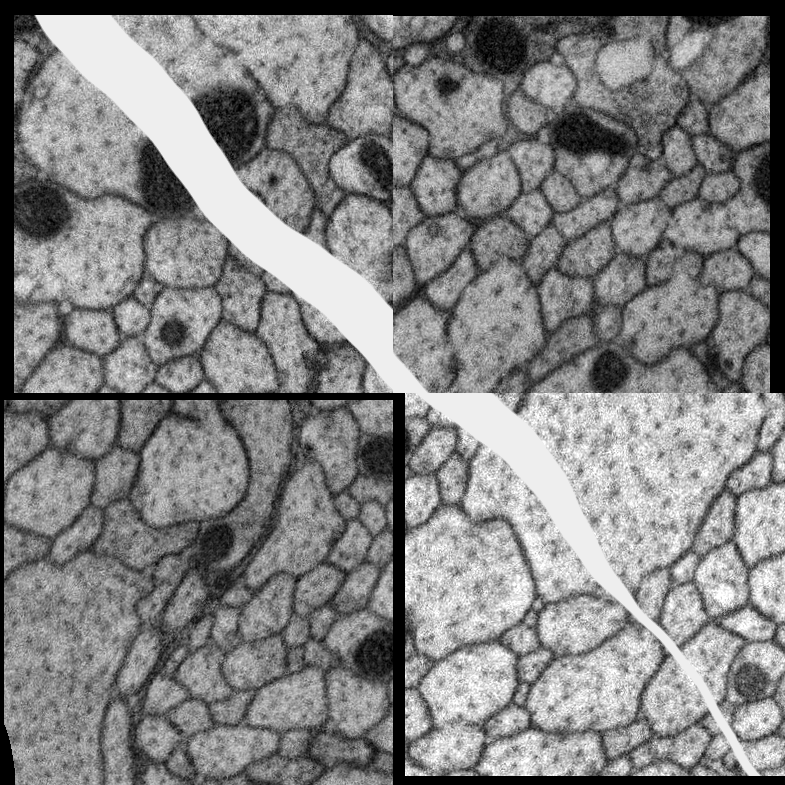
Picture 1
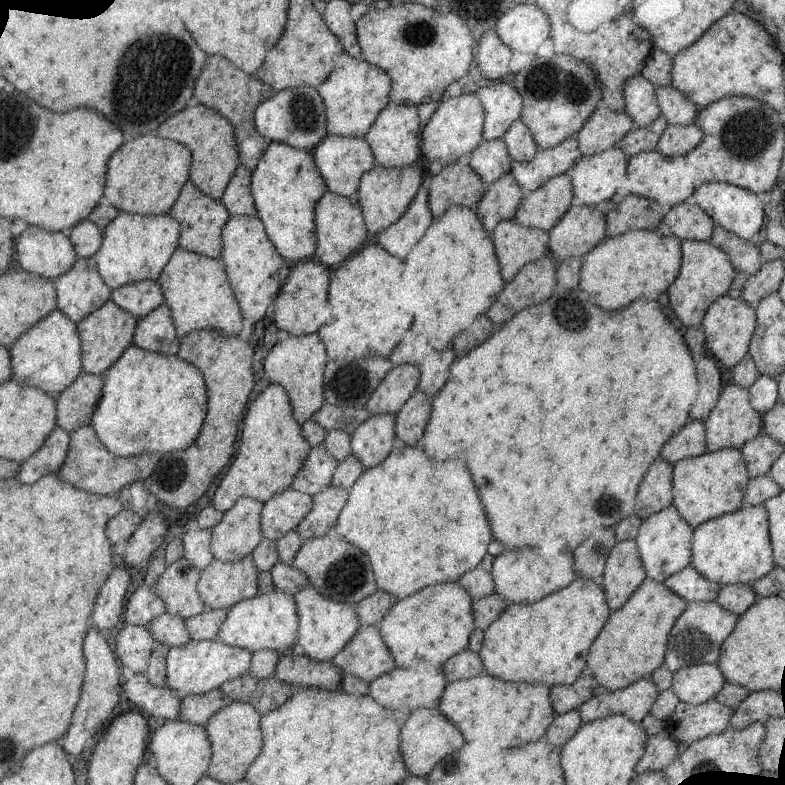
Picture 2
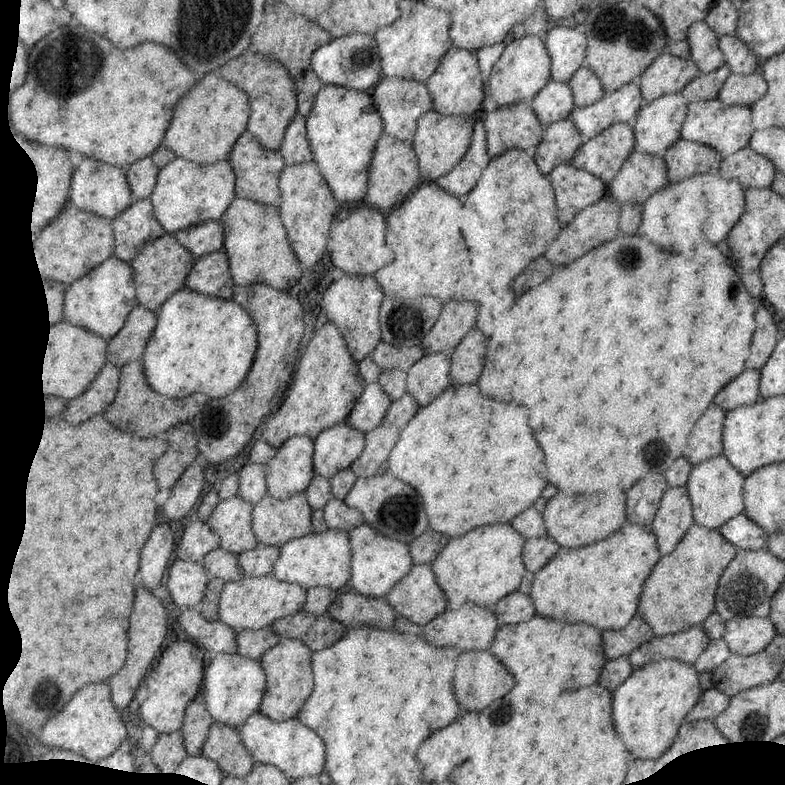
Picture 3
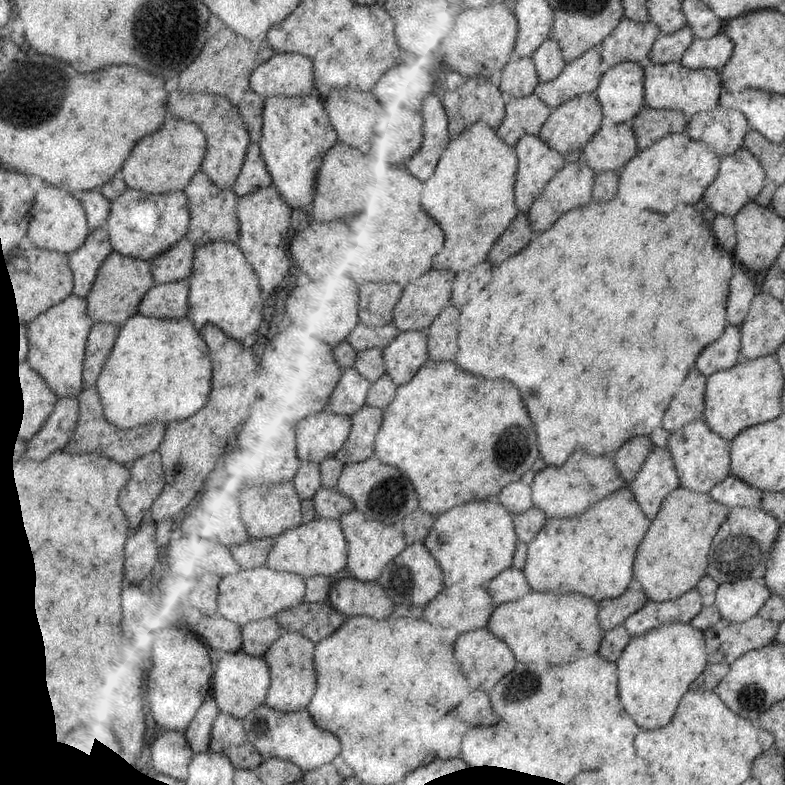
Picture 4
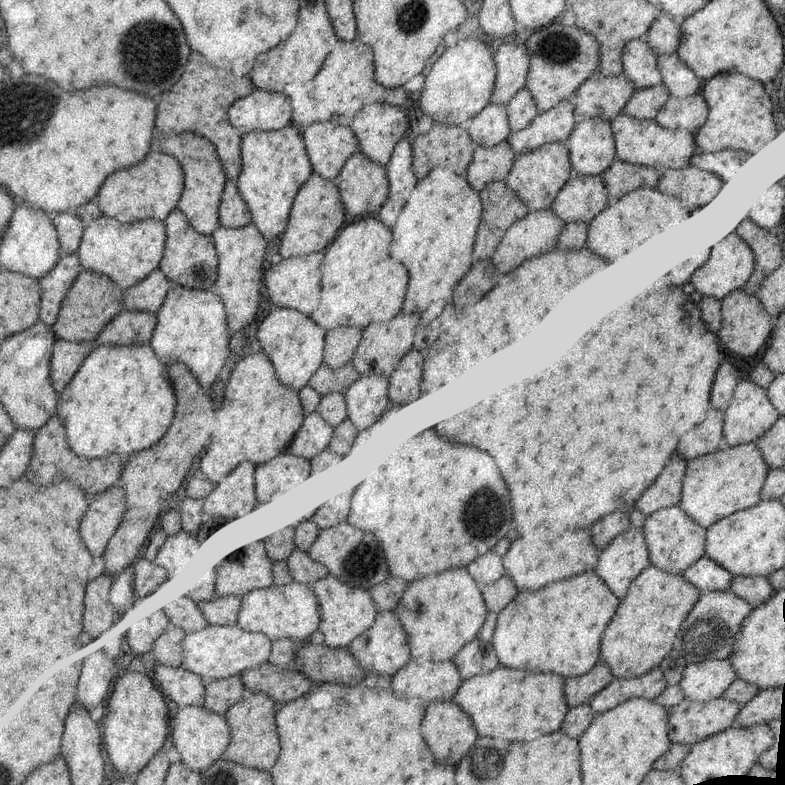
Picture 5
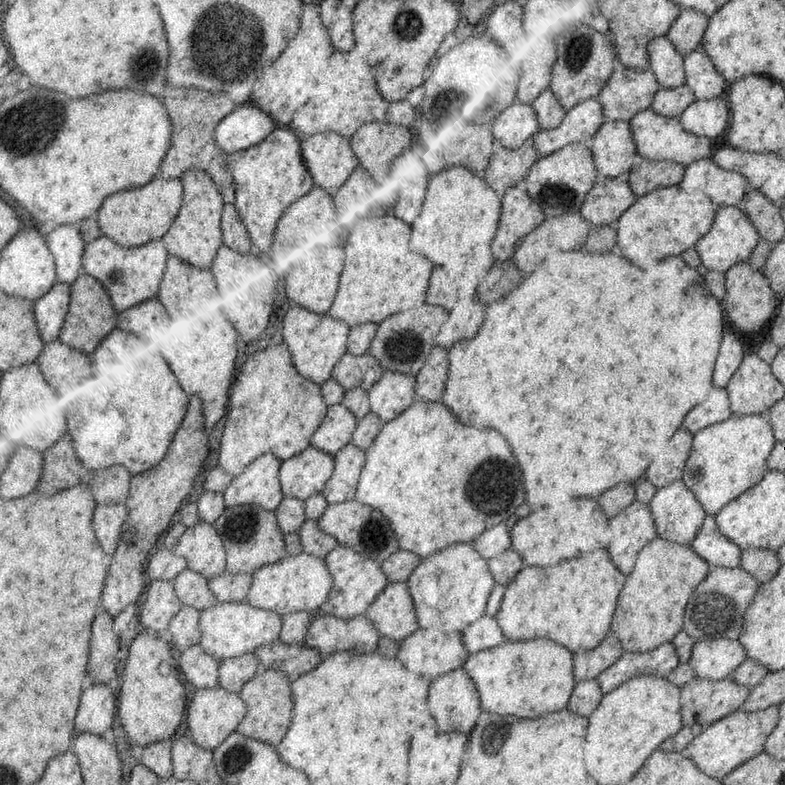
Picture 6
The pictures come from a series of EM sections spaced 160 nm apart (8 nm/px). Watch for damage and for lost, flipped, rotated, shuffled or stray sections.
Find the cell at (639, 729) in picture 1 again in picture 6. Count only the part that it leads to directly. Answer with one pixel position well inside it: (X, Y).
(588, 665)

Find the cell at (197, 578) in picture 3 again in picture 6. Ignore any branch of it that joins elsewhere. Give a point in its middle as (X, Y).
(161, 604)

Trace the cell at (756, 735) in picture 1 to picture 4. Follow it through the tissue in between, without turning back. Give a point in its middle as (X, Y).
(739, 601)

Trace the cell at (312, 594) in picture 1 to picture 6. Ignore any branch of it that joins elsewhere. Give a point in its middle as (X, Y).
(301, 477)

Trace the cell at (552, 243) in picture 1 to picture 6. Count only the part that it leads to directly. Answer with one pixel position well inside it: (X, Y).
(507, 167)

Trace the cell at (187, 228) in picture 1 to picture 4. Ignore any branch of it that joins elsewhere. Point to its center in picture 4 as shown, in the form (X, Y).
(165, 161)

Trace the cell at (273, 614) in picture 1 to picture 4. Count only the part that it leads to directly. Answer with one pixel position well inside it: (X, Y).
(271, 460)

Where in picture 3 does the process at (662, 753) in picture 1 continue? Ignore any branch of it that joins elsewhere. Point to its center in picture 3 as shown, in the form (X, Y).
(686, 646)

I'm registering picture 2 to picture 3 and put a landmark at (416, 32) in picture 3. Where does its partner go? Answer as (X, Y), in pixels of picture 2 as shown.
(353, 87)

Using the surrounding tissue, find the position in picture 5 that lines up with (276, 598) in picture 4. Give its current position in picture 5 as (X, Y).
(238, 661)

